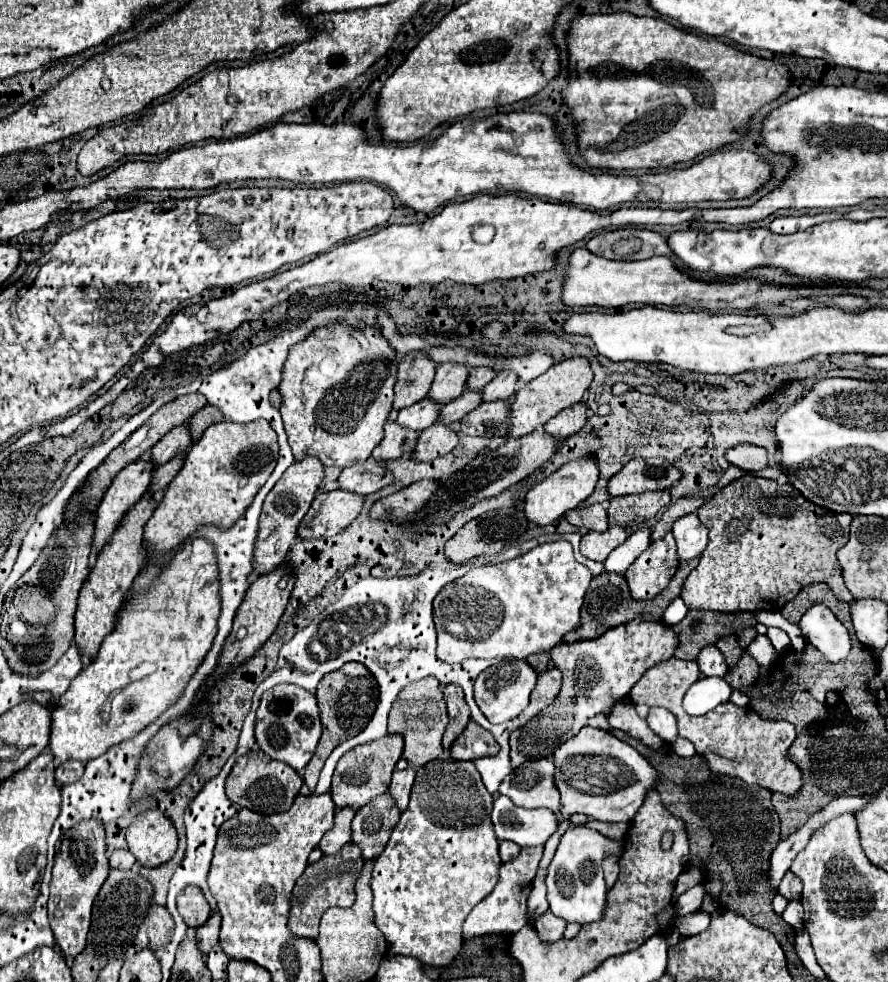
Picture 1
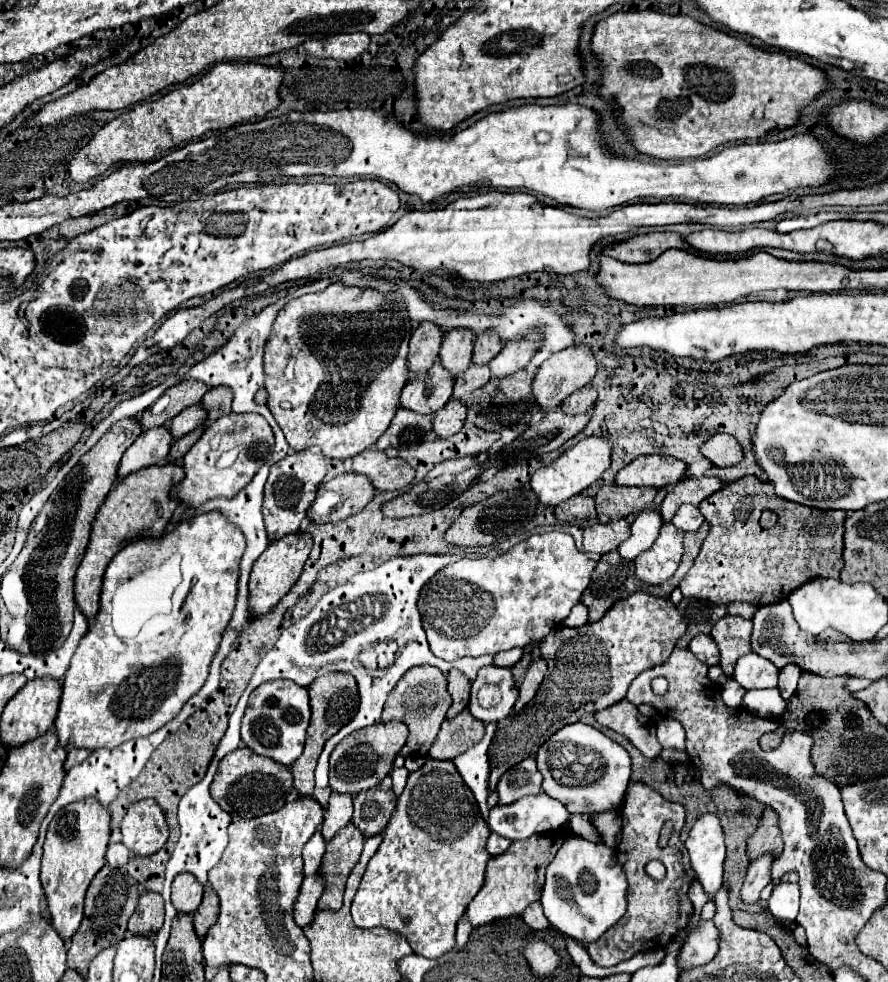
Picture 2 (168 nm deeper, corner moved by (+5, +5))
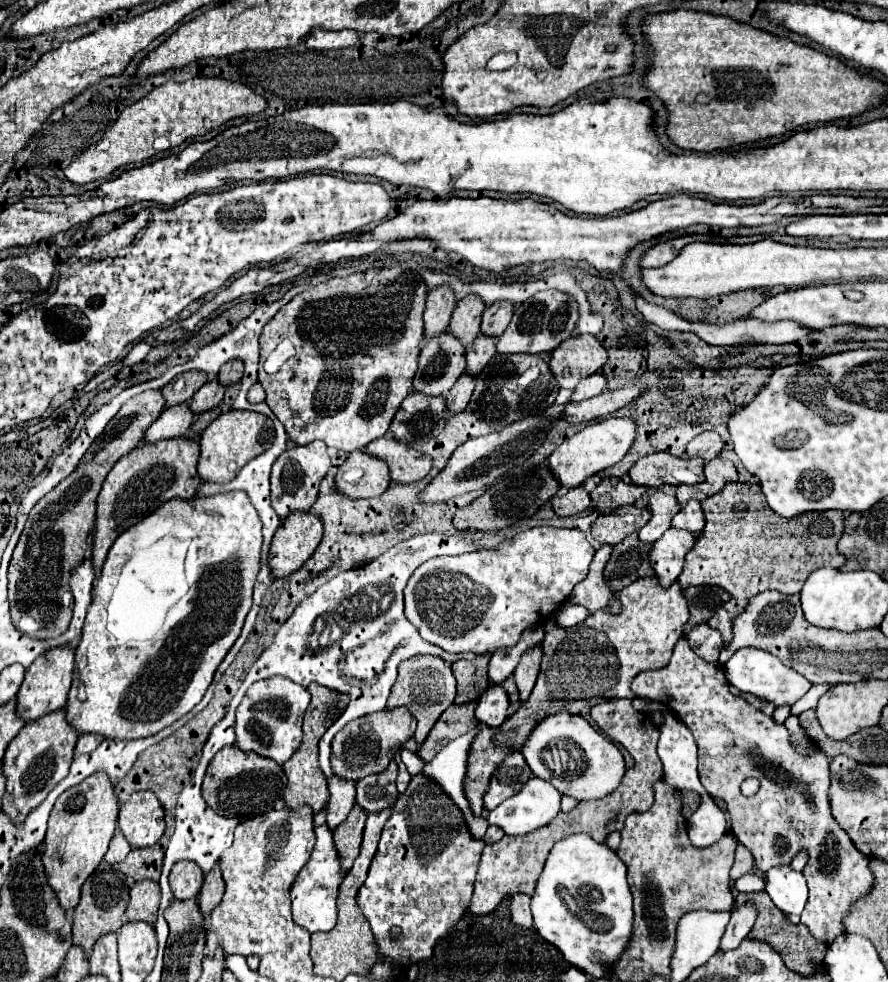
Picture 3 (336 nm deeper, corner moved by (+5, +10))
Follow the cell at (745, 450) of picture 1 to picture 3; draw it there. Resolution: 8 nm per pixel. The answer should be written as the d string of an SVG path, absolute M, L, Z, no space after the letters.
M702 432L688 444L686 454L694 456L694 458L704 458L708 462L708 460L716 458L722 448L724 448L724 442L718 432Z

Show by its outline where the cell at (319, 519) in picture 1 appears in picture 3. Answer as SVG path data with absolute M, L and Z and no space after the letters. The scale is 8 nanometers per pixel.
M364 450L352 452L334 478L336 492L354 500L380 496L388 486L388 466Z

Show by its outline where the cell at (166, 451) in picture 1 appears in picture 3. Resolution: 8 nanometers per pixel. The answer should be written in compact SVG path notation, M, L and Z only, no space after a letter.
M212 380L208 382L206 386L202 386L194 396L192 396L192 402L190 402L190 410L194 414L202 414L206 410L212 410L216 408L224 398L224 386L218 384L218 380Z

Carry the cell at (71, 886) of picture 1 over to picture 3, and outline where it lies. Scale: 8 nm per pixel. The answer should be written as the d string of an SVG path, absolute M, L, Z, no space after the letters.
M104 772L92 774L82 784L58 796L48 820L42 864L48 884L56 892L58 902L64 910L72 910L78 906L80 888L84 880L98 868L114 836L116 816L118 816L118 798Z

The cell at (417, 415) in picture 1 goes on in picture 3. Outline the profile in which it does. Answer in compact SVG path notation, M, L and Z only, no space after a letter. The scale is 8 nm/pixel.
M448 332L422 344L418 370L414 376L414 392L426 396L446 396L464 374L464 346Z

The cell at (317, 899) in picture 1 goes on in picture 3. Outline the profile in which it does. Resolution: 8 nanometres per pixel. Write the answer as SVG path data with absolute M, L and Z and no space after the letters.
M354 806L352 812L348 814L346 822L342 822L332 834L334 834L334 844L340 856L340 864L344 874L352 868L354 860L358 858L360 844L362 844L362 830L366 824L366 814L360 806Z

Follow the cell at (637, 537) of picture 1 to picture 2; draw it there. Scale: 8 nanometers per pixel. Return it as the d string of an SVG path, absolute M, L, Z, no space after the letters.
M654 507L644 509L632 523L630 539L618 547L620 555L624 555L624 559L636 559L642 551L648 551L654 545L662 525L664 525L664 521L662 521L658 509L654 509Z

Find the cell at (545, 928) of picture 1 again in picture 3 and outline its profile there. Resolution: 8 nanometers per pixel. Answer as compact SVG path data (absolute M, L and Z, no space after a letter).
M516 894L510 904L510 916L512 922L524 928L532 928L532 912L530 912L530 896L526 894Z

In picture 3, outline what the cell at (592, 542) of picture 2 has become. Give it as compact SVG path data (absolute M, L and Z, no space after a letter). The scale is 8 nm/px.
M632 504L630 510L616 510L608 516L598 516L592 524L592 536L600 544L616 546L622 542L628 534L638 532L646 522L650 520L648 508L638 508Z

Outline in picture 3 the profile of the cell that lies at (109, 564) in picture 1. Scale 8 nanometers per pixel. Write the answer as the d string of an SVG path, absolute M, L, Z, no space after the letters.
M190 438L160 440L156 444L142 444L130 454L120 458L108 472L96 508L96 532L92 538L92 566L98 574L110 546L118 538L118 522L140 522L146 512L154 512L158 506L172 498L190 500L200 484L196 474L196 462L200 446Z

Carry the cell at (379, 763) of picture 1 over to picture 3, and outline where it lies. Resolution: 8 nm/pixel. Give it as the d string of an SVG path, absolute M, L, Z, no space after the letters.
M406 708L382 710L346 724L332 740L332 770L344 780L362 780L364 776L384 772L398 746L414 736L416 720Z

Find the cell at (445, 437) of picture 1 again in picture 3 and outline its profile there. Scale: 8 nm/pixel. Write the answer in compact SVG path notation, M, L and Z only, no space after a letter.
M462 374L458 378L458 382L452 386L452 390L446 396L446 406L452 414L460 414L466 410L470 396L474 392L474 378L468 374Z

